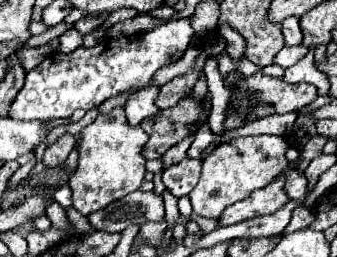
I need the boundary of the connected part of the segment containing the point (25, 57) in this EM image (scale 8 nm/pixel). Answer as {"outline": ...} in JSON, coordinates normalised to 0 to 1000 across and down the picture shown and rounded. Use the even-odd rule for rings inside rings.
{"outline":[[[128,171],[110,187],[62,187],[50,202],[50,218],[68,249],[68,272],[80,272],[80,280],[98,272],[104,257],[116,257],[134,233],[134,218],[145,218],[145,210],[151,210],[151,171]]]}

